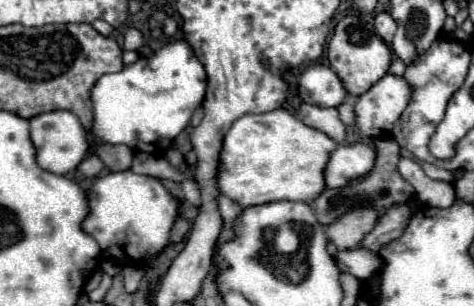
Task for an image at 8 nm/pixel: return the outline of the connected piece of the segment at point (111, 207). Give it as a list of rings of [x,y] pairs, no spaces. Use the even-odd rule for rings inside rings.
[[[132,171],[108,173],[106,177],[96,179],[92,189],[88,191],[88,199],[90,199],[90,215],[82,223],[82,229],[98,241],[98,245],[106,257],[116,257],[118,263],[144,261],[144,259],[152,261],[158,253],[162,253],[164,247],[168,245],[170,227],[174,225],[176,213],[180,211],[180,203],[162,187],[162,183],[156,177],[136,175]]]

